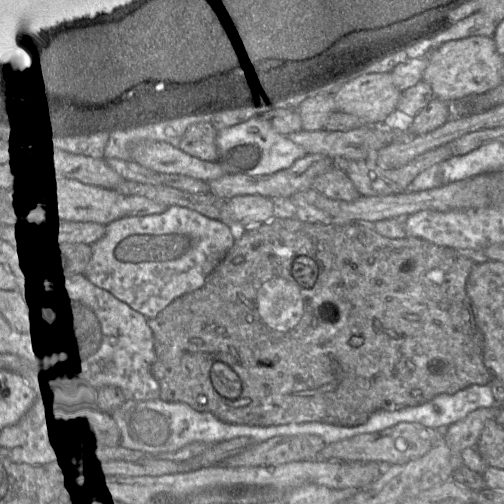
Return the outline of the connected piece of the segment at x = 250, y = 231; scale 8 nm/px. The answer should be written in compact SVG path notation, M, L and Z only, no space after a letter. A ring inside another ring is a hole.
M274 217L270 221L257 224L249 228L238 230L237 239L223 260L216 266L207 278L205 284L193 292L187 293L170 303L157 317L148 319L148 324L154 336L154 349L157 356L156 362L151 367L151 373L159 384L159 399L166 402L186 403L198 412L208 412L218 420L237 425L268 427L307 422L321 422L346 427L356 427L367 422L370 416L380 410L398 411L407 407L422 405L440 394L454 394L471 385L487 385L494 378L491 371L484 363L484 337L479 328L472 302L466 291L466 283L475 261L459 253L457 249L437 245L429 240L406 236L394 239L380 235L372 222L365 221L331 221L328 223L309 223L296 217Z

